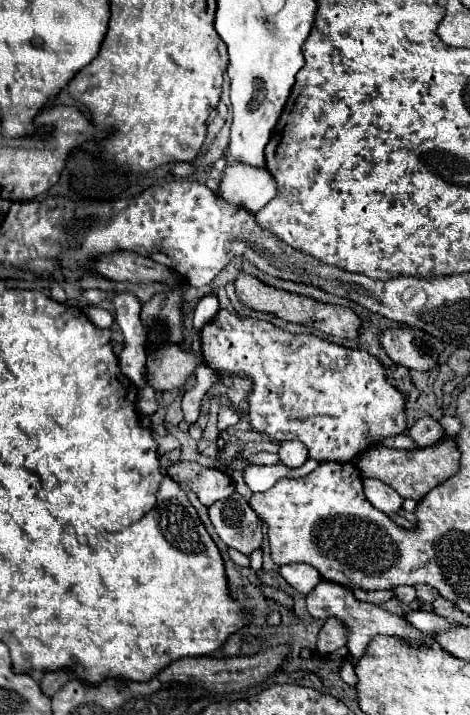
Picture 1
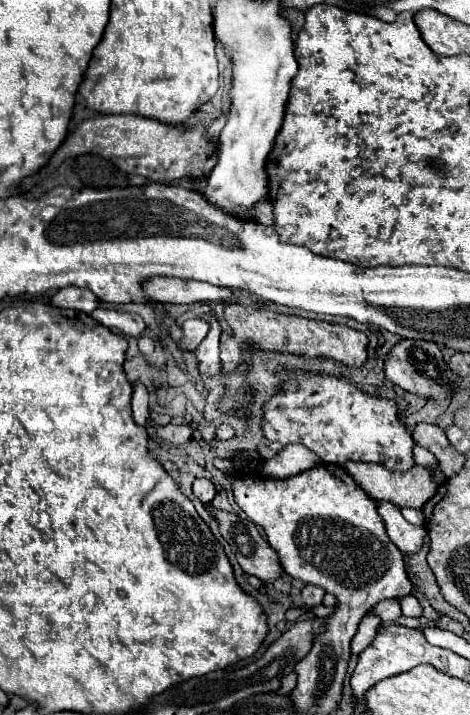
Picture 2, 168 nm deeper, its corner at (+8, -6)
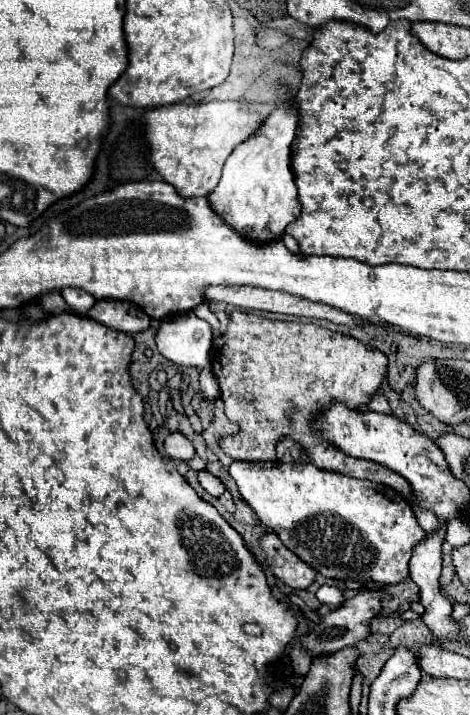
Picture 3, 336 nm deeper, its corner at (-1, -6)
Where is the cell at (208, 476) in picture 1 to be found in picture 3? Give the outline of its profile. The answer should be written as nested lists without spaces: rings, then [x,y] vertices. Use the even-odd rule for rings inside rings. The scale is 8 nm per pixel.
[[[199,472],[199,482],[205,488],[205,492],[209,492],[211,496],[221,496],[225,492],[225,486],[221,484],[221,480],[209,472]]]

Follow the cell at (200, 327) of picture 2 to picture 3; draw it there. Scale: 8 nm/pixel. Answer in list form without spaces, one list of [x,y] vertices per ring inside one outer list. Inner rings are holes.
[[[193,312],[163,320],[155,340],[159,352],[179,366],[193,366],[203,370],[211,364],[209,352],[213,344],[213,330]]]

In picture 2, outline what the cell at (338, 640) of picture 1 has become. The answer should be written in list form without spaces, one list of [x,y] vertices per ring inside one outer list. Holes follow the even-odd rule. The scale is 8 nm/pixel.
[[[382,600],[372,608],[372,612],[376,612],[382,618],[382,622],[396,622],[402,616],[398,600]]]

